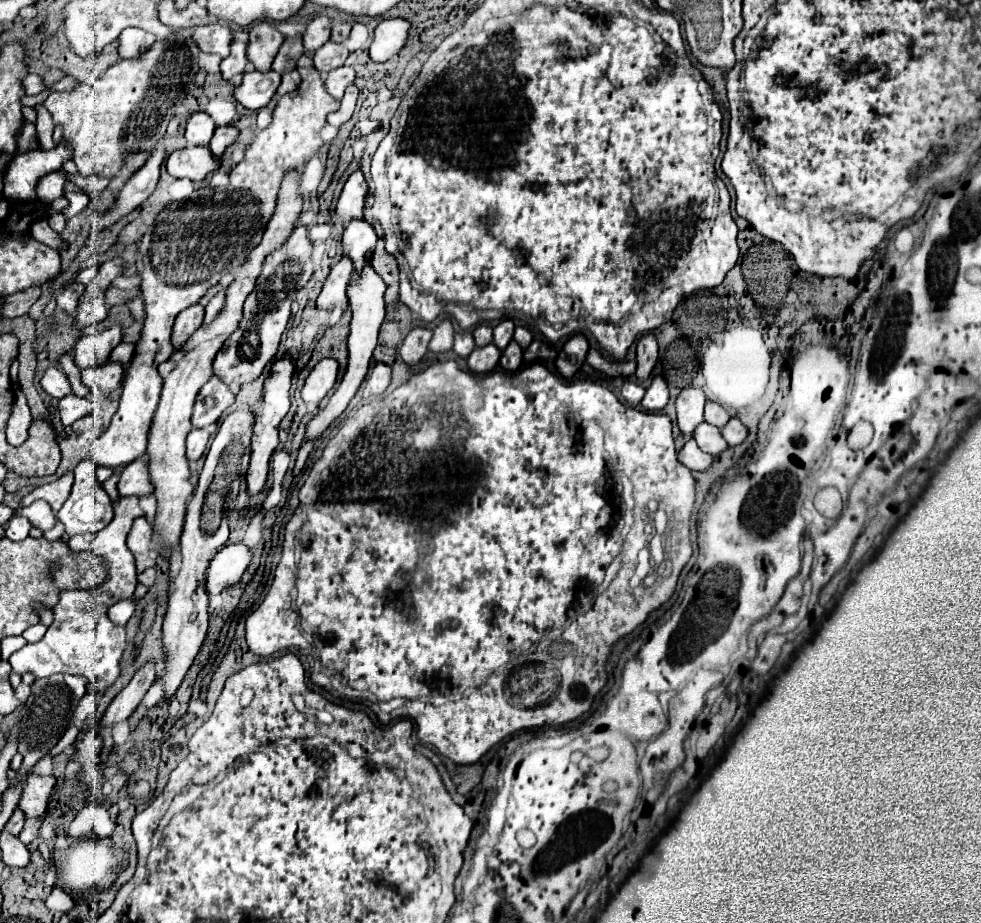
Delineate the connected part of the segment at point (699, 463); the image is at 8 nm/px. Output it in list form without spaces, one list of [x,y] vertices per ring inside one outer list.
[[[694,438],[688,440],[688,442],[684,444],[684,448],[678,452],[678,460],[680,460],[684,466],[688,466],[690,470],[694,470],[694,472],[708,470],[710,464],[712,464],[712,456],[706,454],[706,452],[702,452],[702,450],[698,448],[698,444],[696,444]]]

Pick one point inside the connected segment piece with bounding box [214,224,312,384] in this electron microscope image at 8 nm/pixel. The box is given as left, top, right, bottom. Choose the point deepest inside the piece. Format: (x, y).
(266, 312)

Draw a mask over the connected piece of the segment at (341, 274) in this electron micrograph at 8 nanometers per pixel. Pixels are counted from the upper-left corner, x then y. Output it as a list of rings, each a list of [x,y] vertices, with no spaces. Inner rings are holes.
[[[344,256],[328,274],[324,288],[318,296],[318,308],[336,308],[336,306],[348,306],[348,296],[346,296],[346,286],[352,278],[354,272],[354,264],[352,260],[348,260],[348,256]]]

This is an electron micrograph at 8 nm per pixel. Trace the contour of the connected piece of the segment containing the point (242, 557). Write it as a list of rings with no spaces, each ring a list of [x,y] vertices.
[[[242,542],[224,546],[212,558],[212,564],[208,564],[208,580],[204,584],[208,588],[208,594],[218,594],[224,588],[236,584],[248,568],[250,560],[252,552]]]

